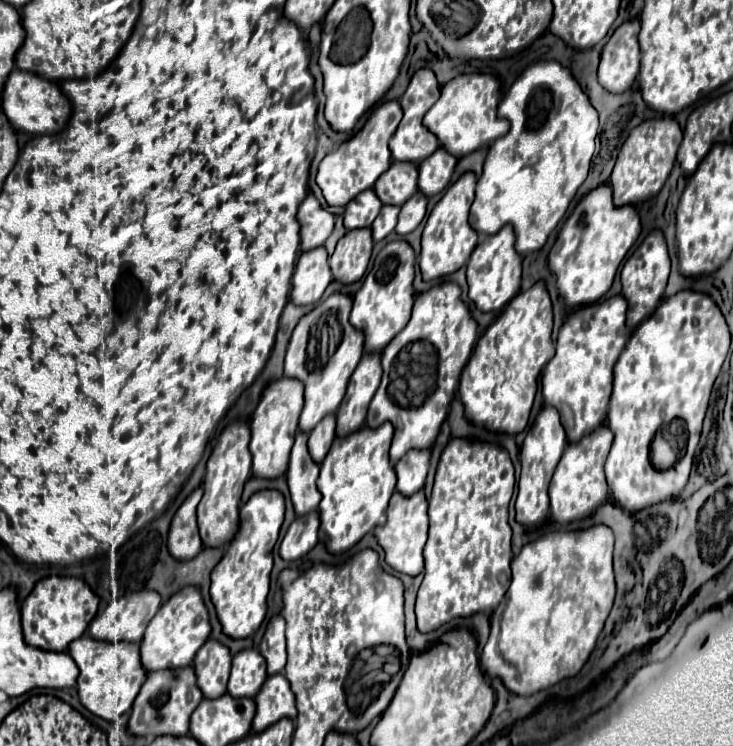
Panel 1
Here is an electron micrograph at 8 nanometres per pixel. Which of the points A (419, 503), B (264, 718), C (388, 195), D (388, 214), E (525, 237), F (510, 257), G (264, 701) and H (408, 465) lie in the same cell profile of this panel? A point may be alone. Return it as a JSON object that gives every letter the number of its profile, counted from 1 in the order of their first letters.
{"A":1,"B":2,"C":3,"D":4,"E":5,"F":6,"G":2,"H":7}

